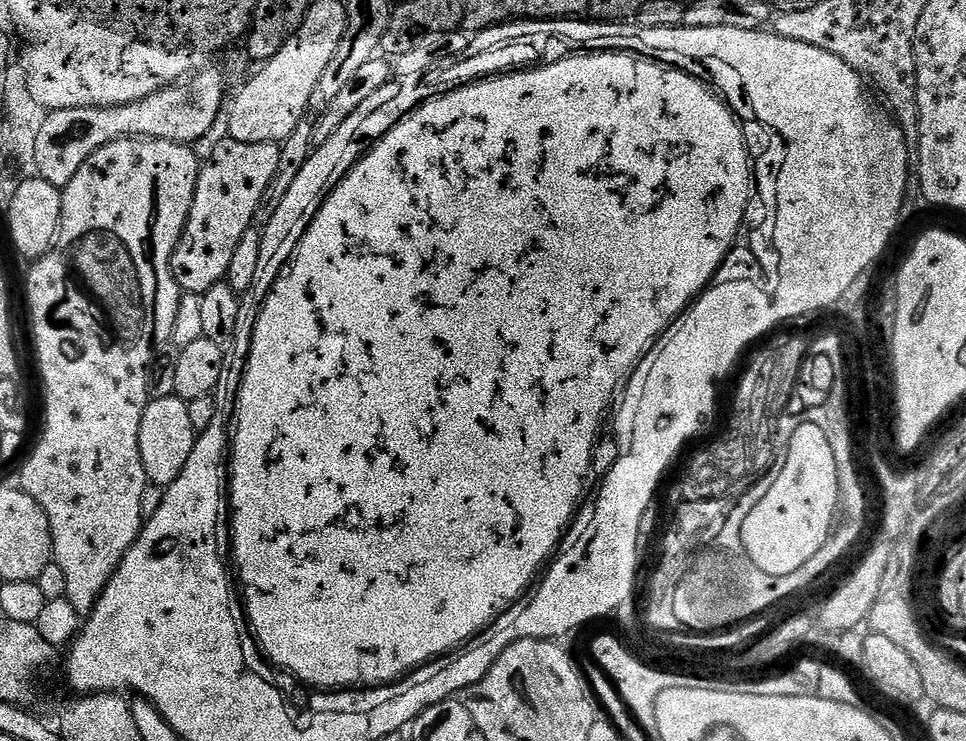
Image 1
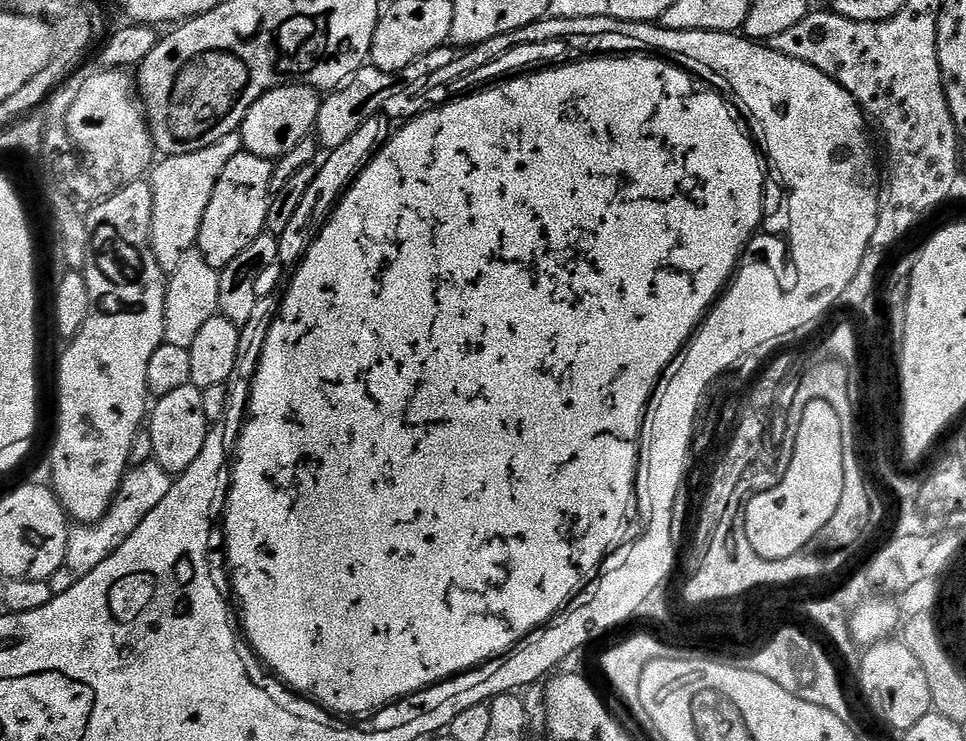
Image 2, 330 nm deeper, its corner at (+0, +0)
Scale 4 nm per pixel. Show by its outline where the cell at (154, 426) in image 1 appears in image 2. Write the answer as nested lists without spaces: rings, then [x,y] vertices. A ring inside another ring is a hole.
[[[190,383],[173,390],[171,394],[159,397],[151,405],[150,419],[146,424],[146,436],[152,439],[151,455],[172,477],[182,475],[198,458],[202,446],[206,446],[210,425],[206,418],[206,410],[202,410],[202,391],[195,384]]]

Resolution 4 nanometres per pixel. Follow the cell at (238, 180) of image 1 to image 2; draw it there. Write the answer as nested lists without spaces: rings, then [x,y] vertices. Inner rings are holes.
[[[243,150],[226,162],[226,170],[222,170],[218,186],[214,186],[210,206],[206,206],[200,227],[198,247],[210,266],[223,270],[227,264],[234,262],[234,258],[238,258],[238,254],[242,254],[242,250],[265,235],[268,203],[274,193],[273,167],[273,161]]]

